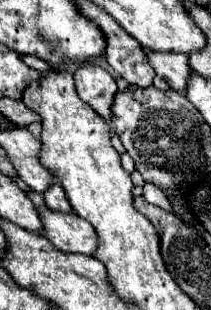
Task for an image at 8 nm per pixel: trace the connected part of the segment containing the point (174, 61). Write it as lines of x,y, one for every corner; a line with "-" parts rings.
147,51
149,63
159,77
163,77
177,93
187,93
187,81
193,75
189,55
183,53
153,53

